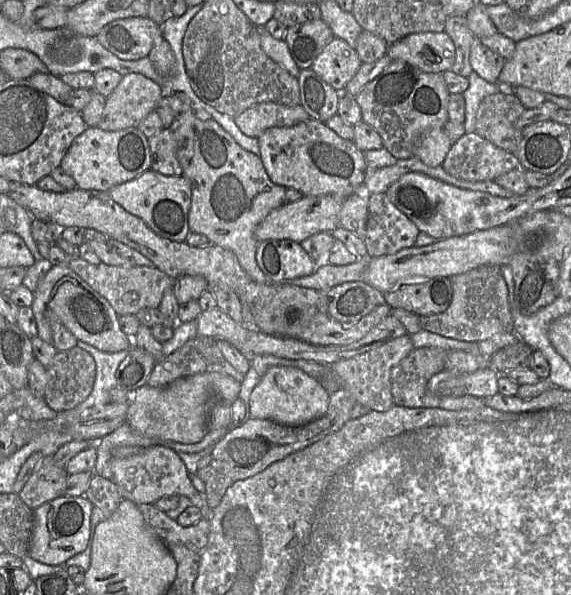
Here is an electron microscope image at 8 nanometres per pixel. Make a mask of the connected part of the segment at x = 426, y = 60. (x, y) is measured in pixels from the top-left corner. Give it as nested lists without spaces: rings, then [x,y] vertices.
[[[419,32],[390,44],[387,49],[393,60],[402,60],[424,72],[443,73],[455,62],[455,45],[445,32]]]

